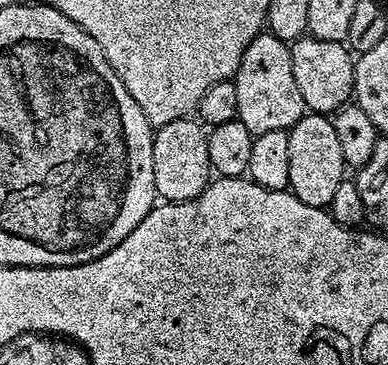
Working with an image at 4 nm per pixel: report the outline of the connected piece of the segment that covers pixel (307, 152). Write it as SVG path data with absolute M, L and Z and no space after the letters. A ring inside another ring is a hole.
M308 112L288 132L288 188L293 196L306 202L306 206L327 209L330 198L334 198L334 190L338 190L338 182L345 179L346 165L342 158L342 146L338 143L338 134L334 134L331 119L318 112Z

